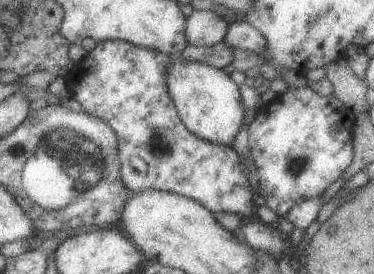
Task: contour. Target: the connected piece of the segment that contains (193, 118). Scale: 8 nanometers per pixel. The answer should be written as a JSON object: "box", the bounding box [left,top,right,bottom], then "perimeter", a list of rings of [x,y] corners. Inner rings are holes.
{"box":[168,55,246,147],"perimeter":[[[181,55],[173,59],[168,69],[168,87],[185,126],[205,140],[233,147],[234,137],[244,128],[246,115],[238,83],[224,69],[216,69],[206,63],[192,63]]]}

